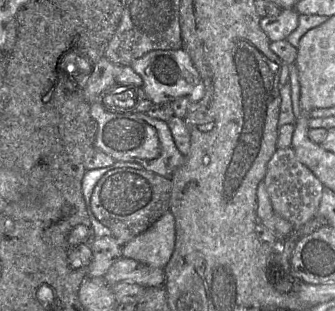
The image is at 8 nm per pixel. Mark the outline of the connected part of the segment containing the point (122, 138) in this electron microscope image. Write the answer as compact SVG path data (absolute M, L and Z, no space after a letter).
M102 102L91 104L91 116L98 124L95 147L115 161L138 163L145 170L170 177L184 162L166 121L152 118L146 113L120 113L111 111Z

